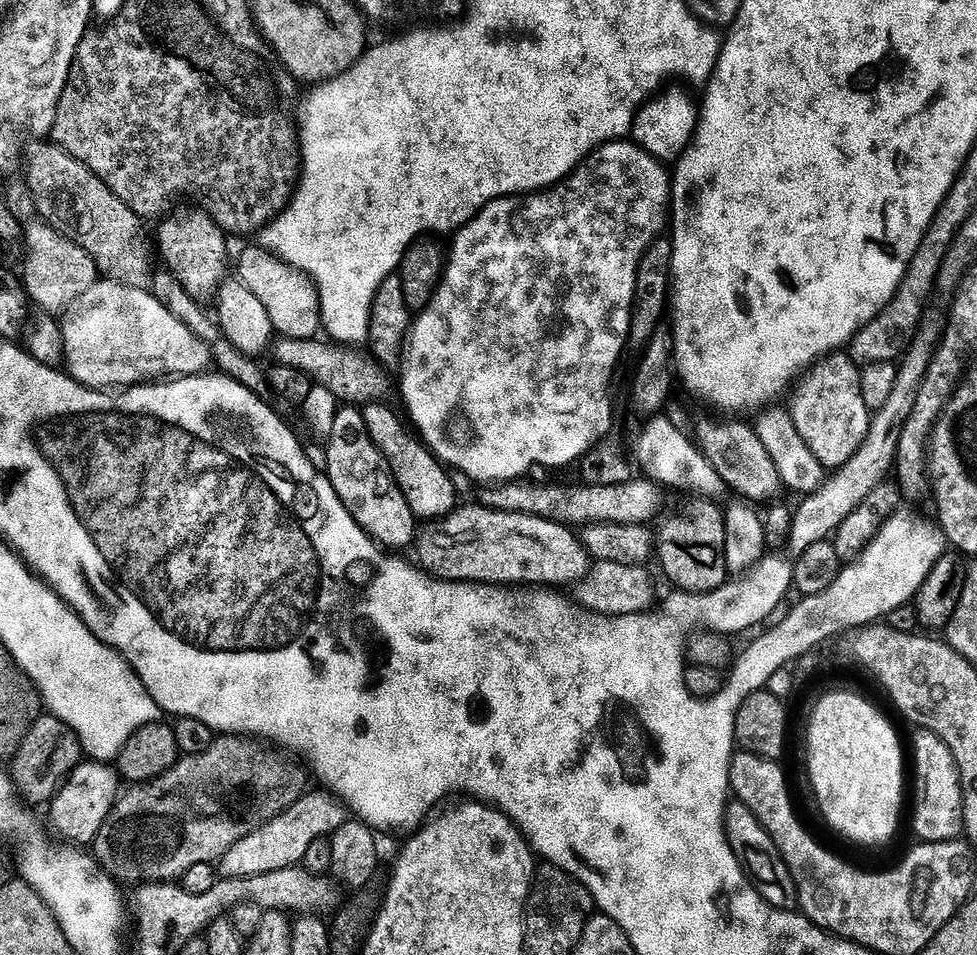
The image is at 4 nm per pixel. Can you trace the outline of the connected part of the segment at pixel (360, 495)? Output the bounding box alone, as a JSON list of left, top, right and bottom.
[326,406,418,549]

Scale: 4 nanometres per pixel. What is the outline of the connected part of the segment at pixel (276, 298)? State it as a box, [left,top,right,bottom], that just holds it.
[236,244,322,340]

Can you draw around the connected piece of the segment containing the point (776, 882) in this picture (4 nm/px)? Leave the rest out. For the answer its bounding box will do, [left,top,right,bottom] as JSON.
[724,802,797,909]

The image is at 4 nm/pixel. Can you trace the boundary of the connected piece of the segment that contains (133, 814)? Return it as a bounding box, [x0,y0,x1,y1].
[94,734,302,886]

